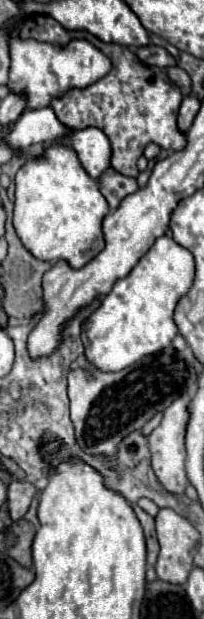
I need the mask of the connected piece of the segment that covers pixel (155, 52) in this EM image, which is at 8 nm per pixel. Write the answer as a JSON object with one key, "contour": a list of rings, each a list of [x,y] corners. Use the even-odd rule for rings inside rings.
{"contour":[[[146,45],[146,47],[138,47],[136,55],[140,57],[140,61],[144,61],[146,65],[156,65],[156,67],[174,67],[176,59],[162,47],[158,45]]]}

